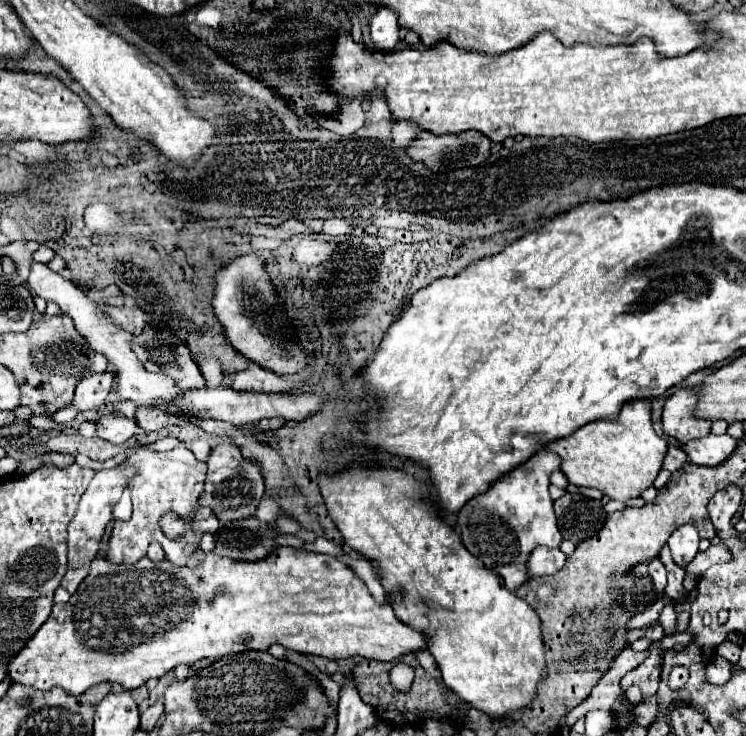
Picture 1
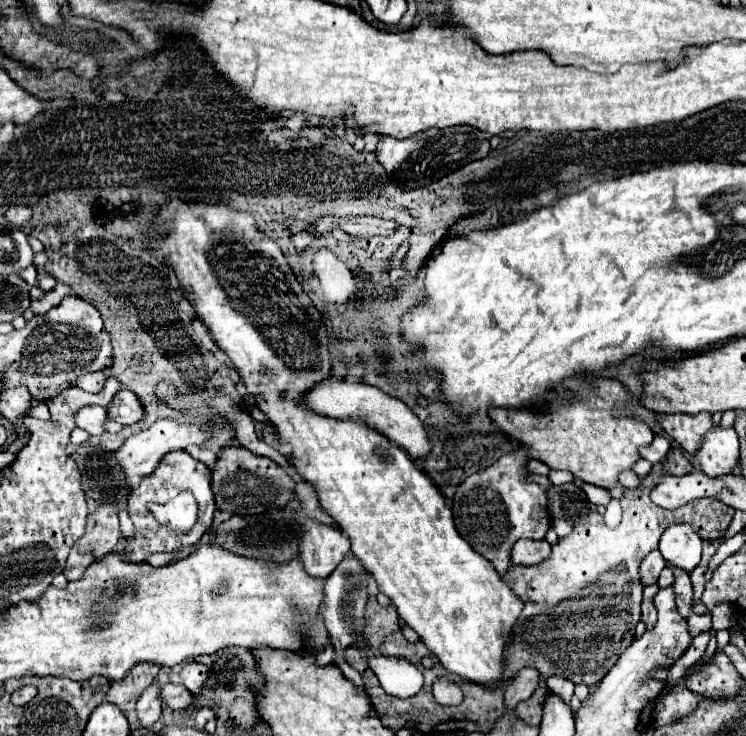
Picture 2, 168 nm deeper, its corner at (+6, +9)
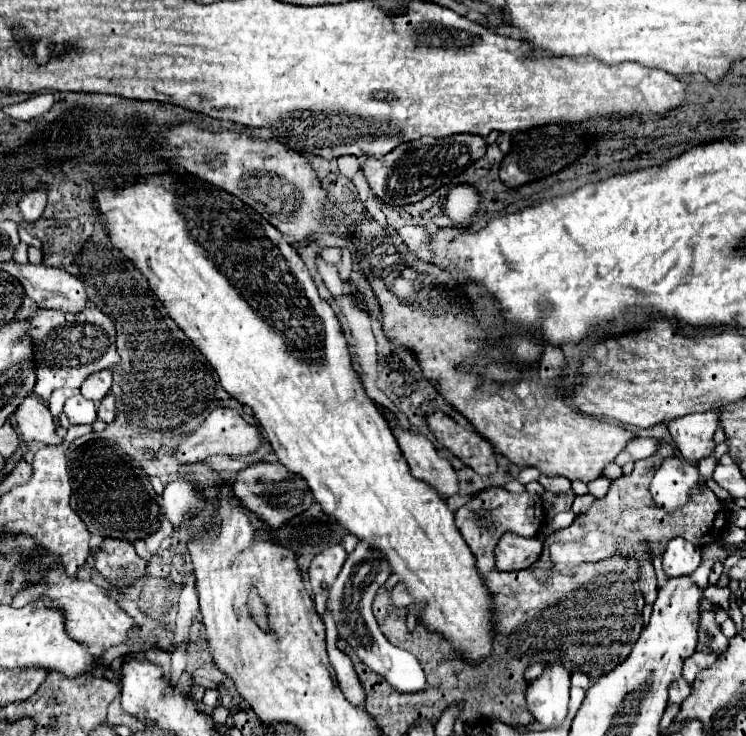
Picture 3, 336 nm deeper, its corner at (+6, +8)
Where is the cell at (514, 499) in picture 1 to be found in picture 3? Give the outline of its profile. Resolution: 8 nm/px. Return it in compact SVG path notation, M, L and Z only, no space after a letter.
M488 487L470 497L470 501L456 511L456 525L472 549L478 569L482 573L494 571L496 561L494 561L494 549L504 533L516 533L524 537L536 537L536 533L542 529L546 523L544 507L542 507L542 497L536 493L510 493L504 487Z

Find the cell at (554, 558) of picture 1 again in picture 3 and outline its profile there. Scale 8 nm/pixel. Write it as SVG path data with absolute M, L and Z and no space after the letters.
M502 537L496 547L496 569L524 569L532 567L542 553L542 541L538 537Z

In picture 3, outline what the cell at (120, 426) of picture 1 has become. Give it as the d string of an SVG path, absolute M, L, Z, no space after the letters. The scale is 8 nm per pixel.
M82 395L70 397L64 405L64 413L68 415L72 425L92 425L98 419L96 403L82 397Z

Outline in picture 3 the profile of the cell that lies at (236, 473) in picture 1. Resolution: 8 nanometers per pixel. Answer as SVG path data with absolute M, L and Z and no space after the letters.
M252 463L246 469L238 471L234 481L230 483L230 489L234 497L240 501L240 505L252 513L256 513L262 521L266 521L272 527L280 527L284 521L304 513L310 503L314 501L306 481L290 471L286 471L280 463Z

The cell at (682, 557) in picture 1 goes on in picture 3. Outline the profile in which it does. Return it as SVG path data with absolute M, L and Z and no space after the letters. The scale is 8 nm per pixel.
M672 537L662 553L662 563L668 577L692 575L700 565L700 547L692 545L684 537Z

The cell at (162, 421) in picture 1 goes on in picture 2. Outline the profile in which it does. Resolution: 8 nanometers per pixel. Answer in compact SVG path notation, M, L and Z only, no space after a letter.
M120 390L108 406L108 416L110 416L110 420L114 420L118 424L130 426L144 418L144 410L142 410L140 402L136 400L136 396L132 396L130 390Z

